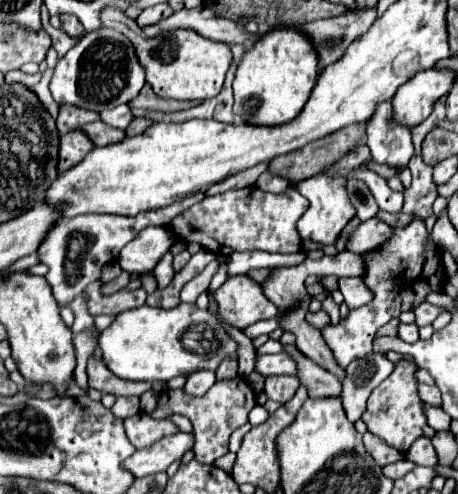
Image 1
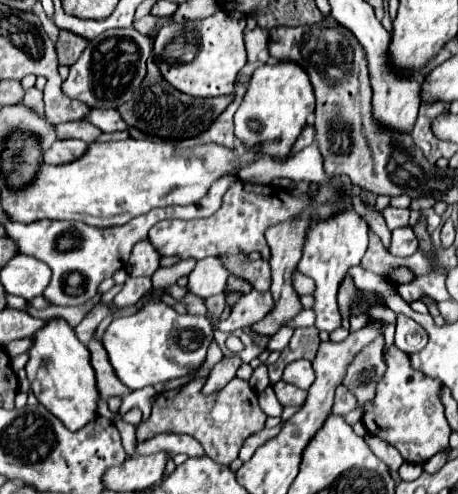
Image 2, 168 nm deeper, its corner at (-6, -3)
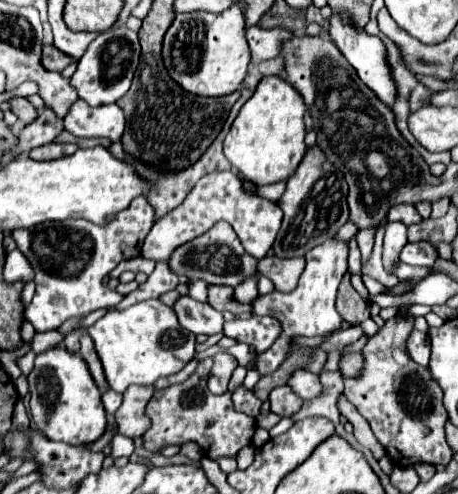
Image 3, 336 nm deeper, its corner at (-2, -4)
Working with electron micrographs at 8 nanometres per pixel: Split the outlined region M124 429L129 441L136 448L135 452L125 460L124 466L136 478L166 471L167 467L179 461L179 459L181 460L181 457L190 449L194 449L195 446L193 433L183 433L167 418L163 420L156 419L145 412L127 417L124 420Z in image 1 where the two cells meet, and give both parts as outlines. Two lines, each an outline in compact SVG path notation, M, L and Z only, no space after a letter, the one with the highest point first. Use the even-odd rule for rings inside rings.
M145 412L127 417L124 420L124 429L136 450L149 447L156 441L160 441L162 437L174 435L180 430L167 418L163 420L156 419Z
M179 431L174 435L162 437L153 445L139 450L124 462L125 469L133 473L136 478L153 475L166 471L172 463L181 460L181 457L190 449L194 449L195 437L193 433Z

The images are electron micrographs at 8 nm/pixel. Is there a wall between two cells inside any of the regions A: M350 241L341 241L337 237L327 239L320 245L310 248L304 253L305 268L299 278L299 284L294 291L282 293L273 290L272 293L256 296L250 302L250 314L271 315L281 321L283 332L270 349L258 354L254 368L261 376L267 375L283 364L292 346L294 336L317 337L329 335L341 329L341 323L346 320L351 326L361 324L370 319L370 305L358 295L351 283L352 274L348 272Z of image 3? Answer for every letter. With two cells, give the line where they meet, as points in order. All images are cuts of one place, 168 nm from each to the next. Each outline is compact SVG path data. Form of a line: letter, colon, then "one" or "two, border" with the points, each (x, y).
A: two, border (348, 272), (338, 284), (335, 295), (335, 310), (343, 319)

